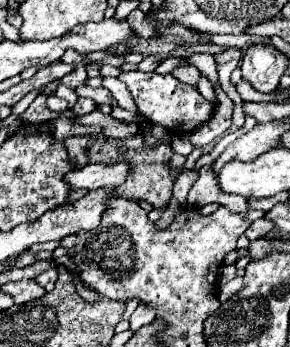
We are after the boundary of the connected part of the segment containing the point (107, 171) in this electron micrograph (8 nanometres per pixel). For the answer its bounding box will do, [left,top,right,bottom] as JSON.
[64,161,130,191]

